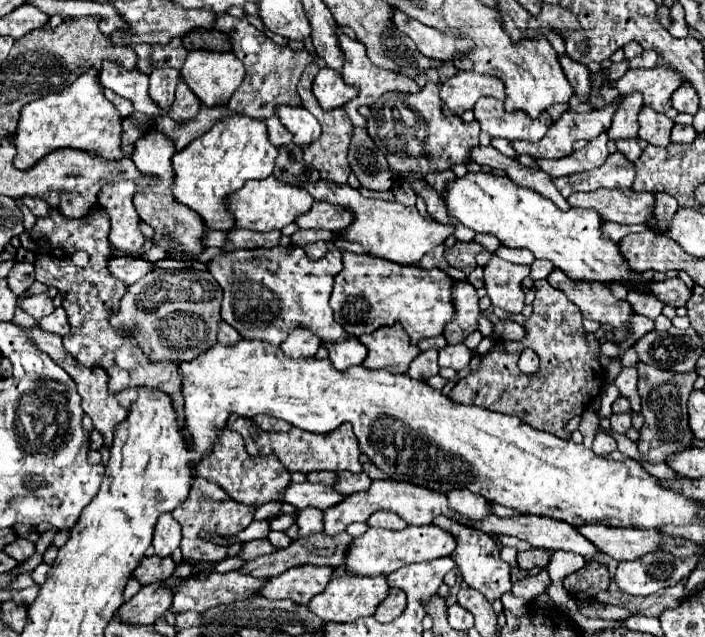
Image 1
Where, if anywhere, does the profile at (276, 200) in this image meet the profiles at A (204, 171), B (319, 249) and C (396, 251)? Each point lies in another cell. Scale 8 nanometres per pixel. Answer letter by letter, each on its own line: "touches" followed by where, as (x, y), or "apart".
A: touches (237, 191)
B: apart
C: touches (308, 192)

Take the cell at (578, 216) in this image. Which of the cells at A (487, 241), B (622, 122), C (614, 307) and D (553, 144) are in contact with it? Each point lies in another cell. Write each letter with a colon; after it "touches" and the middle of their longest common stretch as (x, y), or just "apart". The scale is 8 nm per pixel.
A: touches (493, 236)
B: apart
C: touches (579, 281)
D: apart

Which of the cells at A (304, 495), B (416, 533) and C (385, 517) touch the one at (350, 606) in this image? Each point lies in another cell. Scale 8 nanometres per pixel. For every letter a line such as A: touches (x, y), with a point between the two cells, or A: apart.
A: apart
B: touches (369, 575)
C: apart

